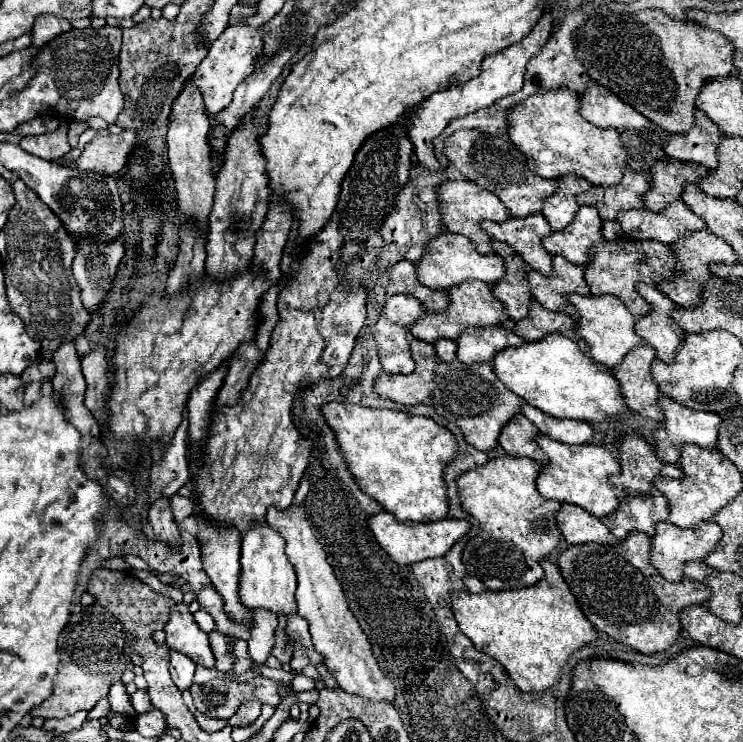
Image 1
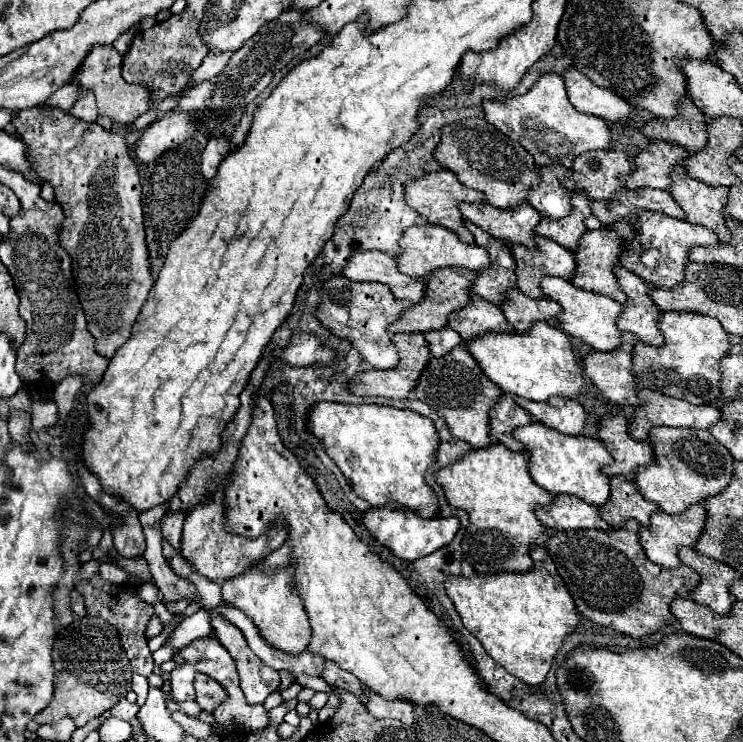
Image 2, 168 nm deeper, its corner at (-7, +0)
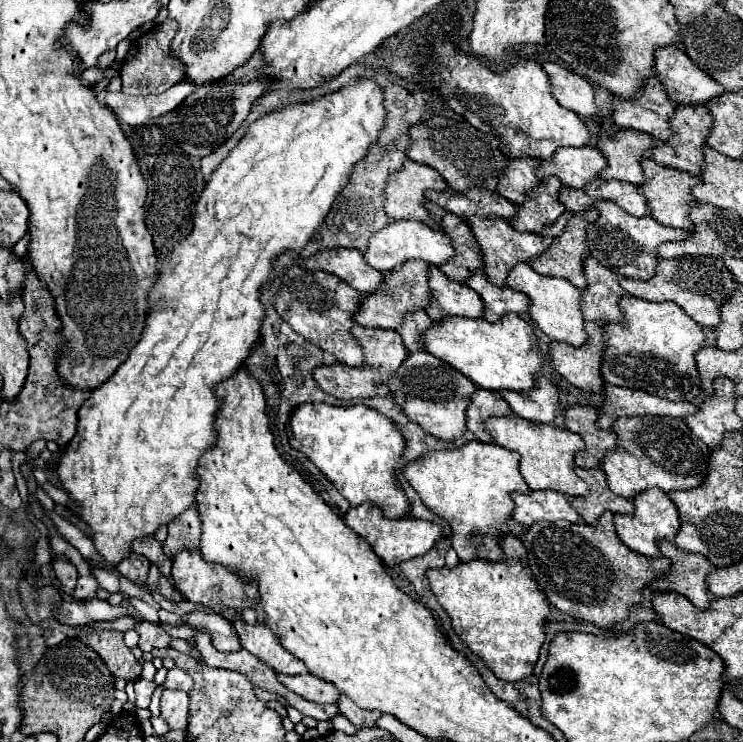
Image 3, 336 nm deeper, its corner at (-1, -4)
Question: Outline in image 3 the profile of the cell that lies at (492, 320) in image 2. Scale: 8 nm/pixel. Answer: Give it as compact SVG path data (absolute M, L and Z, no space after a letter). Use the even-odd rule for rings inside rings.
M437 267L433 269L433 275L429 275L429 287L433 287L433 307L429 307L427 313L433 321L445 317L483 317L485 305L481 297L471 287L461 287L461 283L445 279Z

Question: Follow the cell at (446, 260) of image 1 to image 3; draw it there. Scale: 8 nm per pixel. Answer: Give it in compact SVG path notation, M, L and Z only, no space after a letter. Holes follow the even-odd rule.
M405 219L405 221L393 221L389 227L381 229L379 233L375 233L369 239L369 247L363 253L363 257L377 271L389 273L395 267L401 267L409 259L421 259L421 261L427 261L429 265L441 267L443 263L447 263L447 261L451 261L455 257L455 249L453 249L451 239L445 233L433 231L431 227L427 227L421 221L407 221Z

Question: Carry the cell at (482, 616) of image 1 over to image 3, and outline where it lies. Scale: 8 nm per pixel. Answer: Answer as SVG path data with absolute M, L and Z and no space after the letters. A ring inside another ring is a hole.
M505 535L501 547L507 555L507 559L501 563L473 561L473 563L459 563L455 569L447 569L447 567L429 569L427 579L431 591L437 595L437 601L451 617L451 625L455 633L461 637L461 641L475 655L479 655L499 679L515 683L533 675L533 665L537 663L539 649L545 641L545 623L551 613L551 603L545 597L545 591L541 591L537 579L533 577L533 571L527 565L527 551L523 543L513 535Z

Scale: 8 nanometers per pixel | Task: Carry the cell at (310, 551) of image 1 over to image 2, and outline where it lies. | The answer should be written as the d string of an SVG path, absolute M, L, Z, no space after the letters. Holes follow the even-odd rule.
M367 691L369 703L367 703L367 711L375 717L375 719L399 719L401 723L413 725L413 707L407 701L385 701L383 697L379 697L377 693Z

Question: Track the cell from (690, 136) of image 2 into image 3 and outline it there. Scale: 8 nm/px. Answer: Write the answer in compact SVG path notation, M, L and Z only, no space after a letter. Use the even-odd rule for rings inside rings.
M657 77L647 79L637 99L623 101L615 97L613 119L623 129L643 131L659 141L667 141L673 135L671 119L677 105L669 99L665 87Z

